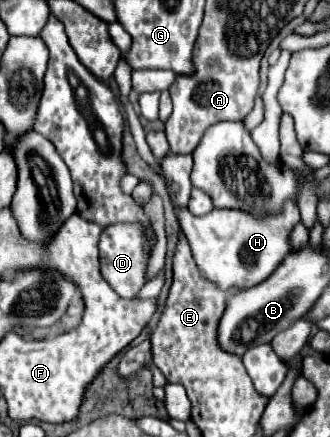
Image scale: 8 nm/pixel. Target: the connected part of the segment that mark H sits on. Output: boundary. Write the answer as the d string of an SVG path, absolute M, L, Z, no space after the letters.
M284 201L278 213L264 213L262 217L240 209L212 209L204 217L194 217L188 209L182 209L178 221L200 273L228 293L230 289L250 289L274 273L290 253L290 233L300 221L300 213L294 201Z

